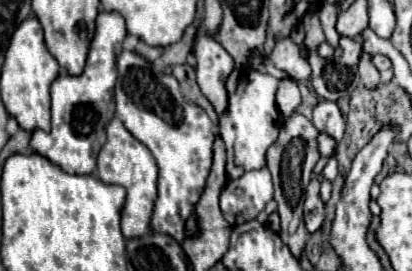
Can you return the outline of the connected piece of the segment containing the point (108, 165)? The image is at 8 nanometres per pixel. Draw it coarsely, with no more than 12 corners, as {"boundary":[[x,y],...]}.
{"boundary":[[117,117],[97,177],[127,189],[125,239],[147,233],[157,163]]}

